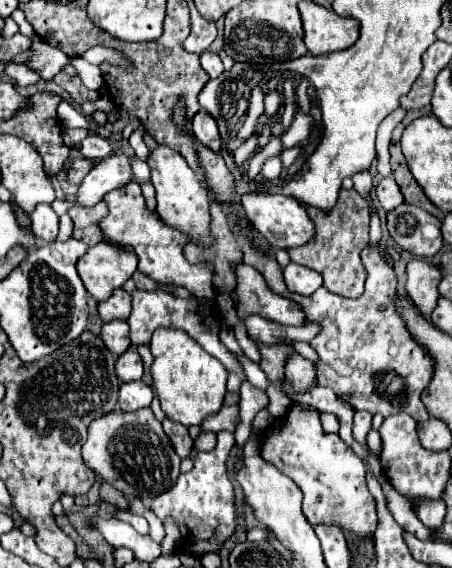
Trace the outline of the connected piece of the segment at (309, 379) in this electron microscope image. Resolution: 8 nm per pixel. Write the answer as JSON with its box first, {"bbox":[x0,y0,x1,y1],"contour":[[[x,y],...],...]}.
{"bbox":[285,354,315,392],"contour":[[[295,354],[287,360],[287,370],[285,370],[287,382],[293,384],[297,392],[303,392],[309,386],[315,386],[315,372],[313,372],[313,362]]]}

